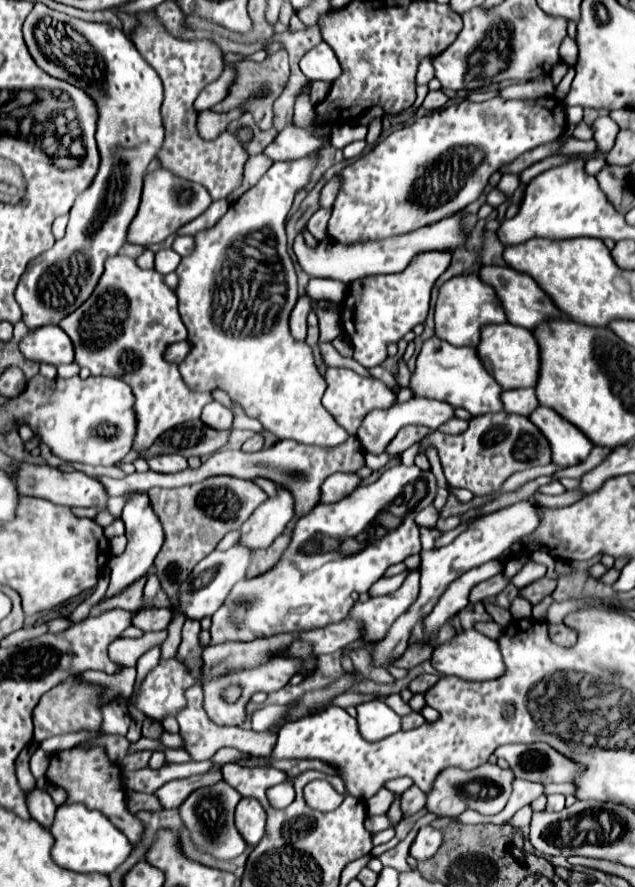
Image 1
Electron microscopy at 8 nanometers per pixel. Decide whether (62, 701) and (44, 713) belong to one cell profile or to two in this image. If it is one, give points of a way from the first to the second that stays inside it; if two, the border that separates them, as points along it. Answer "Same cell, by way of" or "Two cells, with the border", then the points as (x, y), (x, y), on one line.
Same cell, by way of (50, 703)

